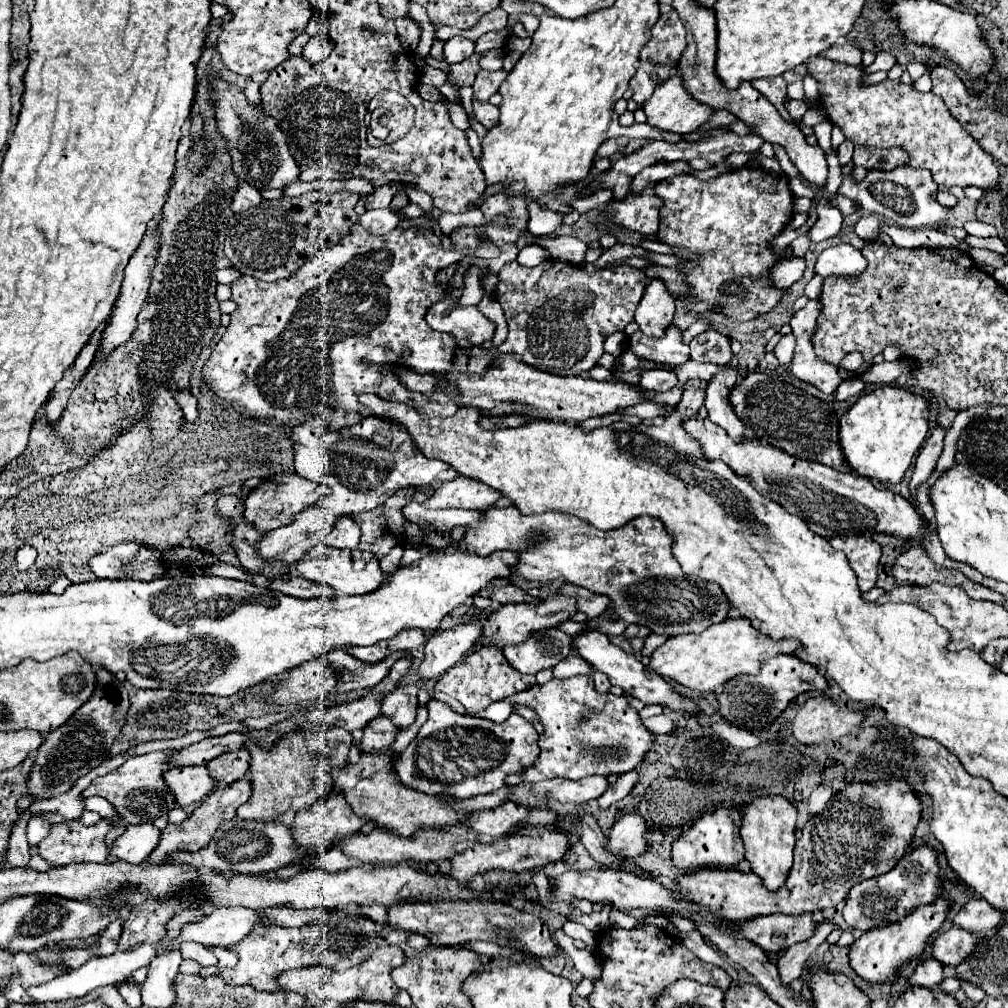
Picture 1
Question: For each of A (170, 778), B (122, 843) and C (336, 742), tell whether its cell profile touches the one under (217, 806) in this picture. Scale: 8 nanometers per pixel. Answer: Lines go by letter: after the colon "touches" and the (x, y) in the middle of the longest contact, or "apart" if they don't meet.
A: touches (205, 798)
B: touches (153, 848)
C: touches (247, 800)

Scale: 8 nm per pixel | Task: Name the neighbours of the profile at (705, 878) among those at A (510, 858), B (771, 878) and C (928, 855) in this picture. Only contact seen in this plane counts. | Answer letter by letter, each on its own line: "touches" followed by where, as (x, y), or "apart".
A: apart
B: touches (785, 878)
C: touches (880, 873)

